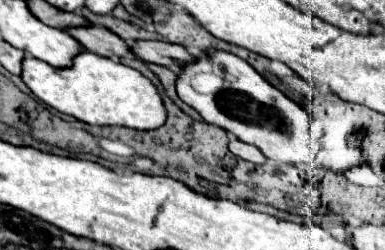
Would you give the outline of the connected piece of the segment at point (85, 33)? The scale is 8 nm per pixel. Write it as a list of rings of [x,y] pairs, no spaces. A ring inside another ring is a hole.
[[[83,26],[67,30],[79,44],[83,44],[89,52],[105,56],[105,58],[125,58],[131,56],[129,44],[119,38],[115,32],[101,26]]]

